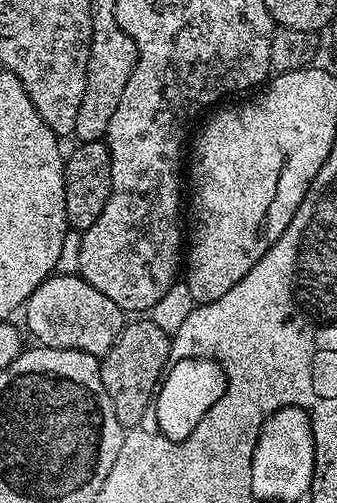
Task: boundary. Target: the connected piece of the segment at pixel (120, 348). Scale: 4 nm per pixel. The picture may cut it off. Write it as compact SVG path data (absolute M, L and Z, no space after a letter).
M140 316L137 322L129 321L122 329L120 335L114 340L114 344L100 358L100 379L102 388L106 388L106 396L110 396L110 404L114 404L114 416L118 416L118 424L125 428L131 428L142 420L142 412L146 412L148 406L153 405L154 395L161 383L165 366L168 364L172 340L169 334L162 328L158 328L151 317Z

